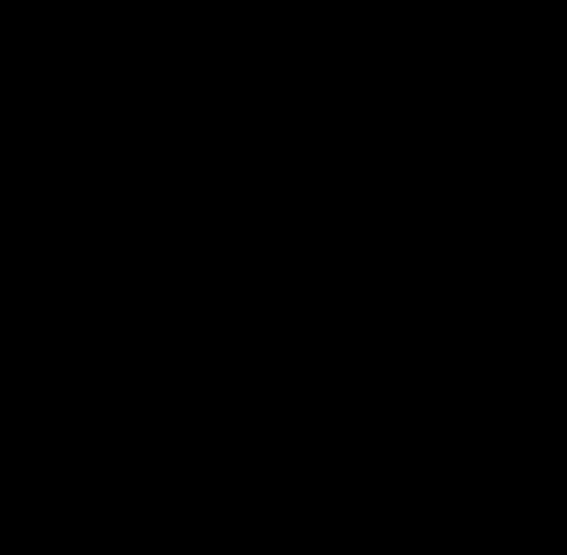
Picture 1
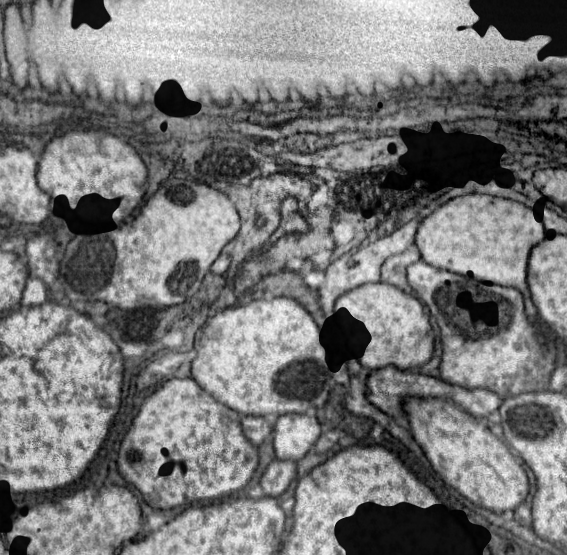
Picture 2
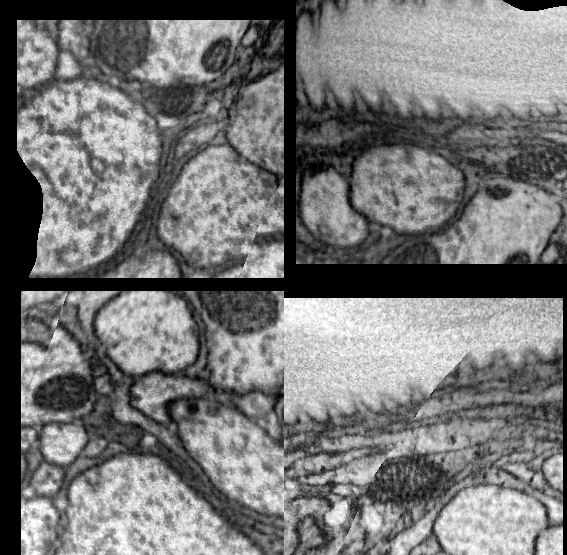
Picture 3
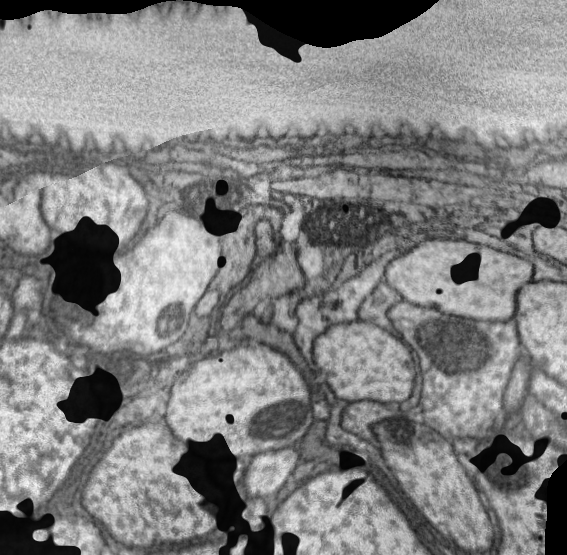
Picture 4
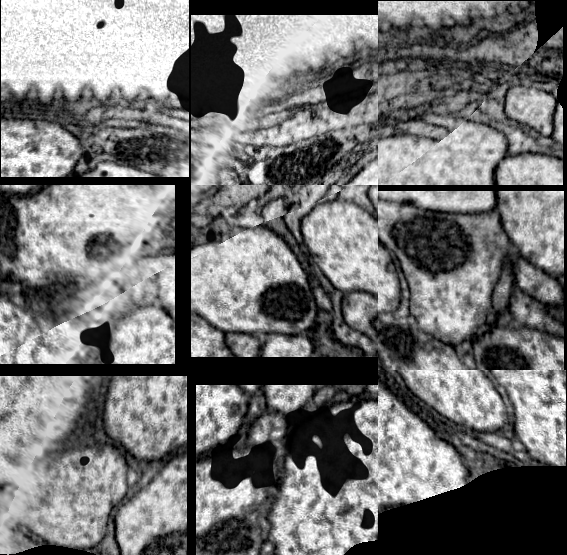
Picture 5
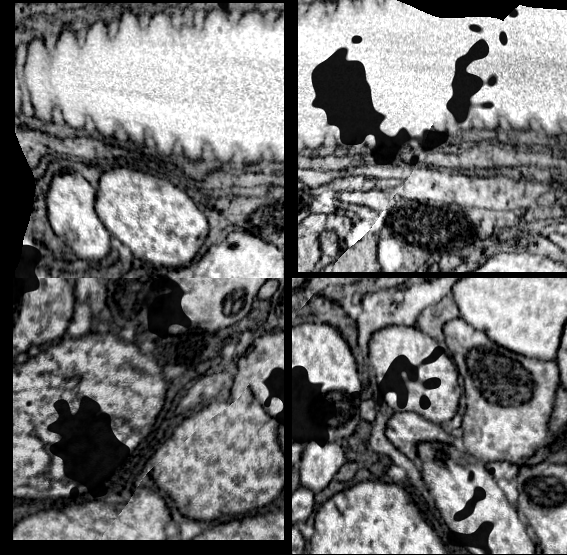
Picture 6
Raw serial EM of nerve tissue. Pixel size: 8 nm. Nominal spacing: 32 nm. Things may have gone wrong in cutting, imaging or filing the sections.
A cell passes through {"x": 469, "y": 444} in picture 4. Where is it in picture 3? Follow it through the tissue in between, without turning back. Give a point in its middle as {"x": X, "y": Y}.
{"x": 254, "y": 405}

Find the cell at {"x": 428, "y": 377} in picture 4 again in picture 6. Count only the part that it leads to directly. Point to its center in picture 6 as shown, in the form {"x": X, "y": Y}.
{"x": 508, "y": 397}

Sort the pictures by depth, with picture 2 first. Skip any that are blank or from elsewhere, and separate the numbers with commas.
2, 3, 6, 4, 5

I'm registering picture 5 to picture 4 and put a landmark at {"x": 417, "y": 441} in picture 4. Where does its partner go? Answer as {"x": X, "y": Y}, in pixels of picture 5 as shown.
{"x": 419, "y": 352}

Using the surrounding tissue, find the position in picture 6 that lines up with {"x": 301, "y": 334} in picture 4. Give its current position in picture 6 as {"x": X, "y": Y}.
{"x": 359, "y": 323}

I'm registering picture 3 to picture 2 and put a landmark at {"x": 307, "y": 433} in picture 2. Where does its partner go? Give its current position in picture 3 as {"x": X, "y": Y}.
{"x": 76, "y": 439}

